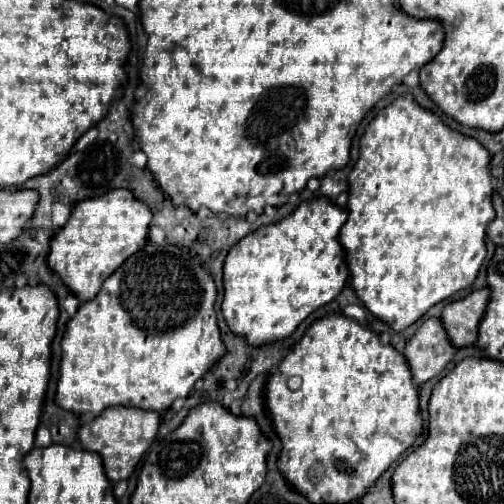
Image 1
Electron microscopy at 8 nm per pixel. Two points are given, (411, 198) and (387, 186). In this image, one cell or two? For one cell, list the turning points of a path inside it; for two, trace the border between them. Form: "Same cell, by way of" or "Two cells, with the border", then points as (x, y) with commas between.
Same cell, by way of (399, 186)

